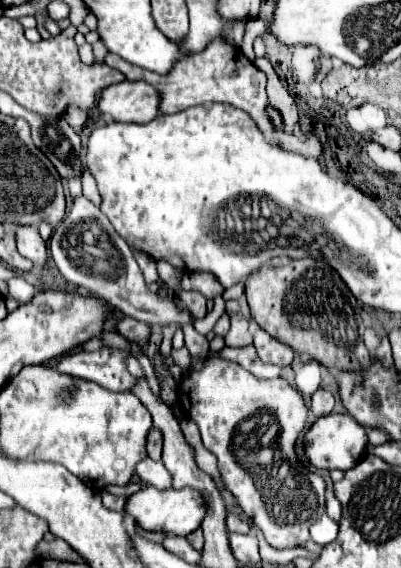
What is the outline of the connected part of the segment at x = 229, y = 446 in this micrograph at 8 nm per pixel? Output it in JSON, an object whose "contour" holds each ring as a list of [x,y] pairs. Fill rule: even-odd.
{"contour":[[[220,357],[206,359],[202,369],[188,371],[182,381],[194,381],[184,405],[200,429],[204,447],[216,455],[226,489],[236,495],[274,549],[304,545],[310,539],[308,527],[326,511],[326,485],[294,449],[308,421],[300,391],[286,379],[258,381],[238,363]]]}

